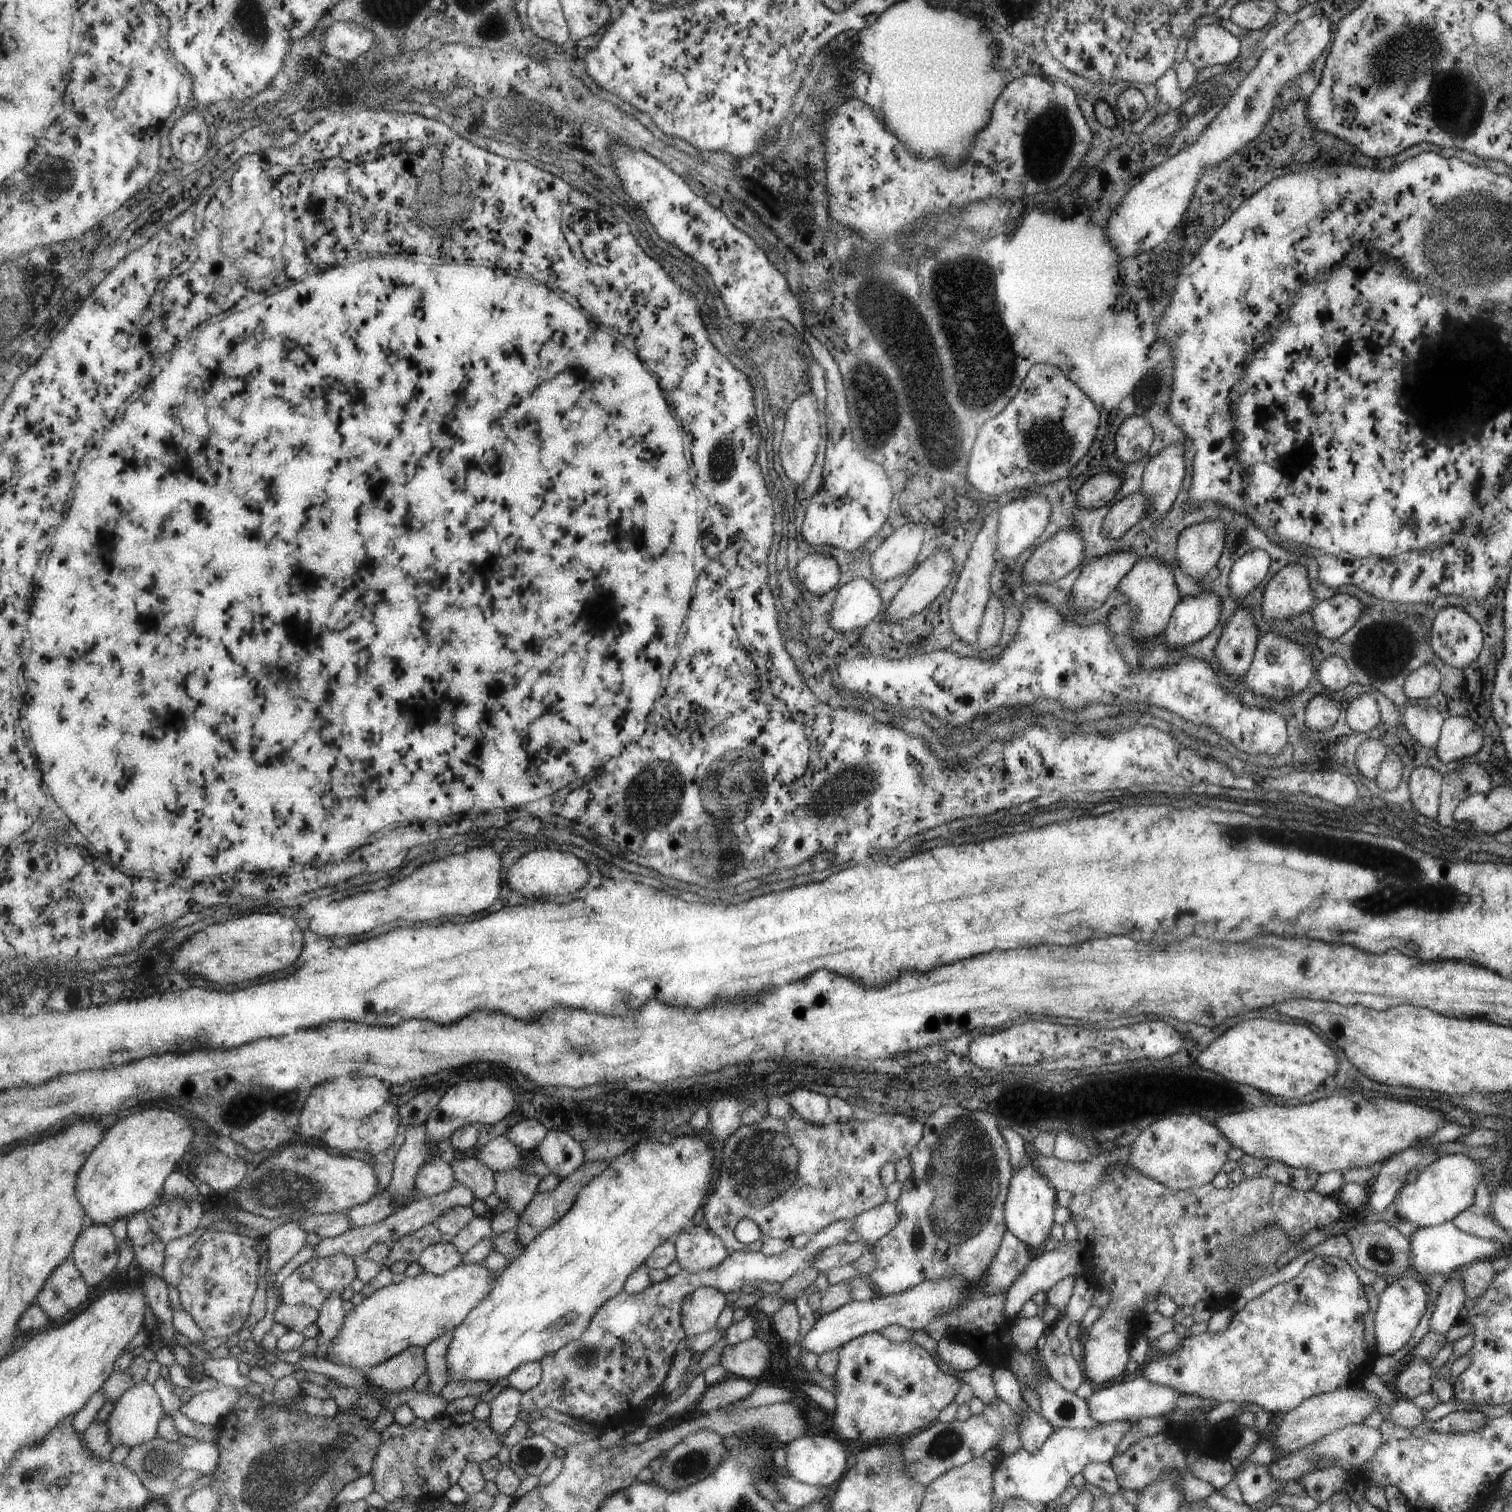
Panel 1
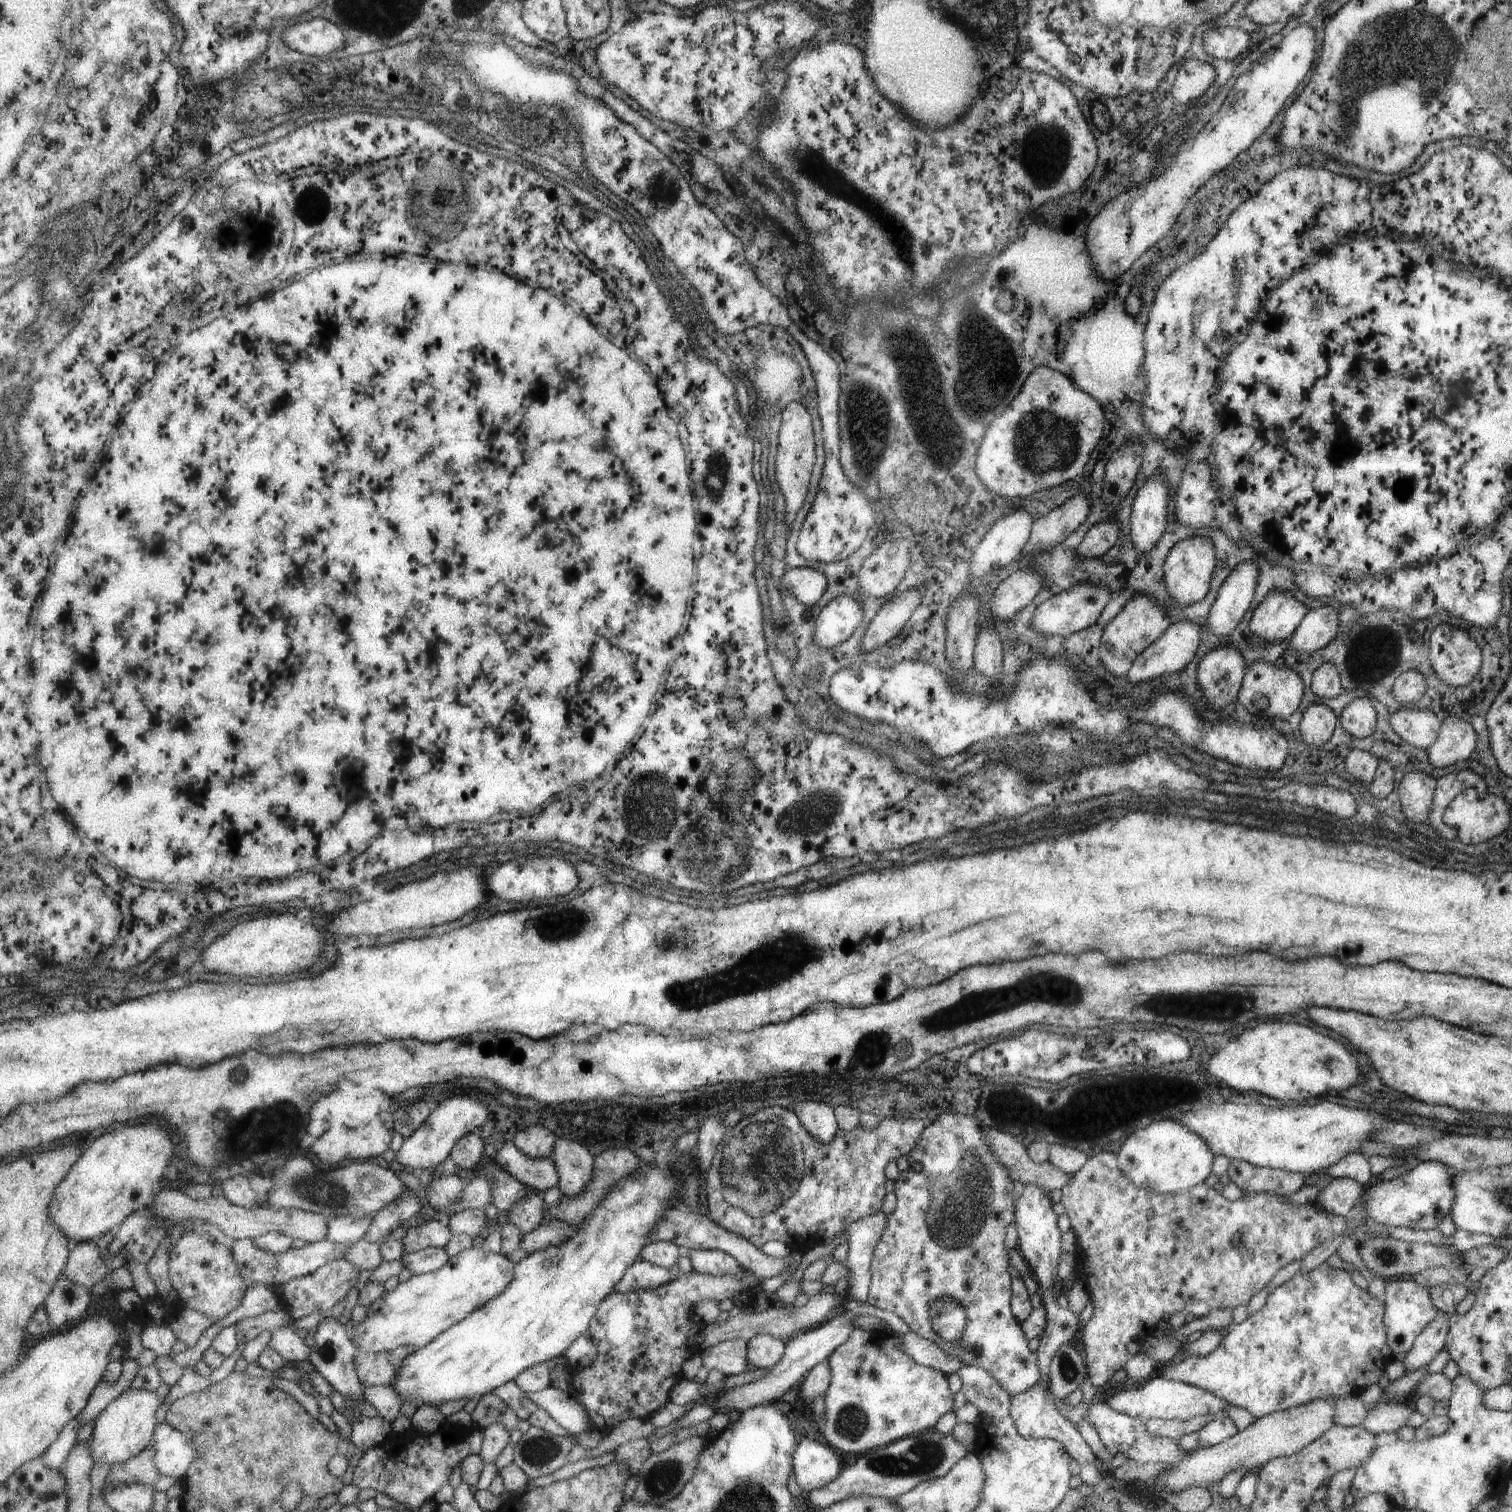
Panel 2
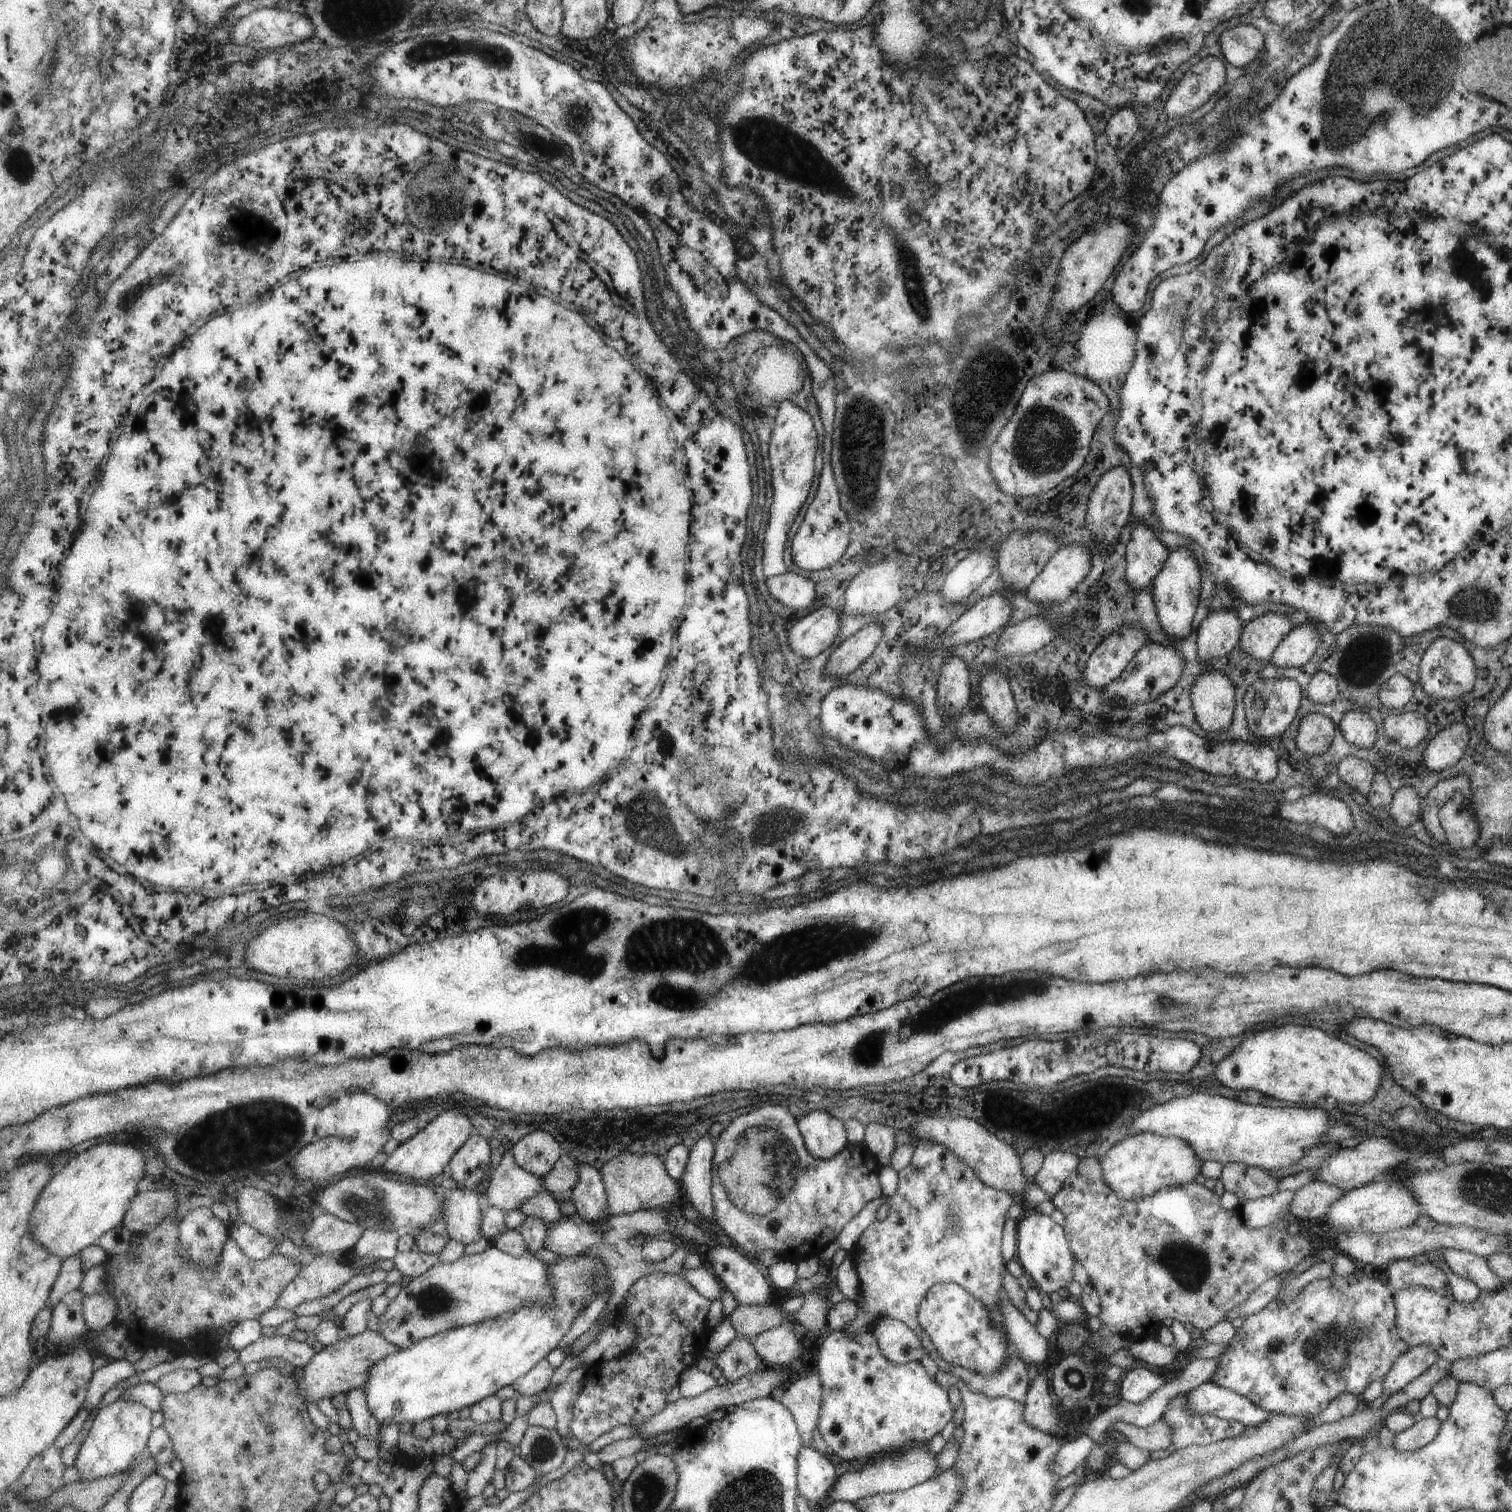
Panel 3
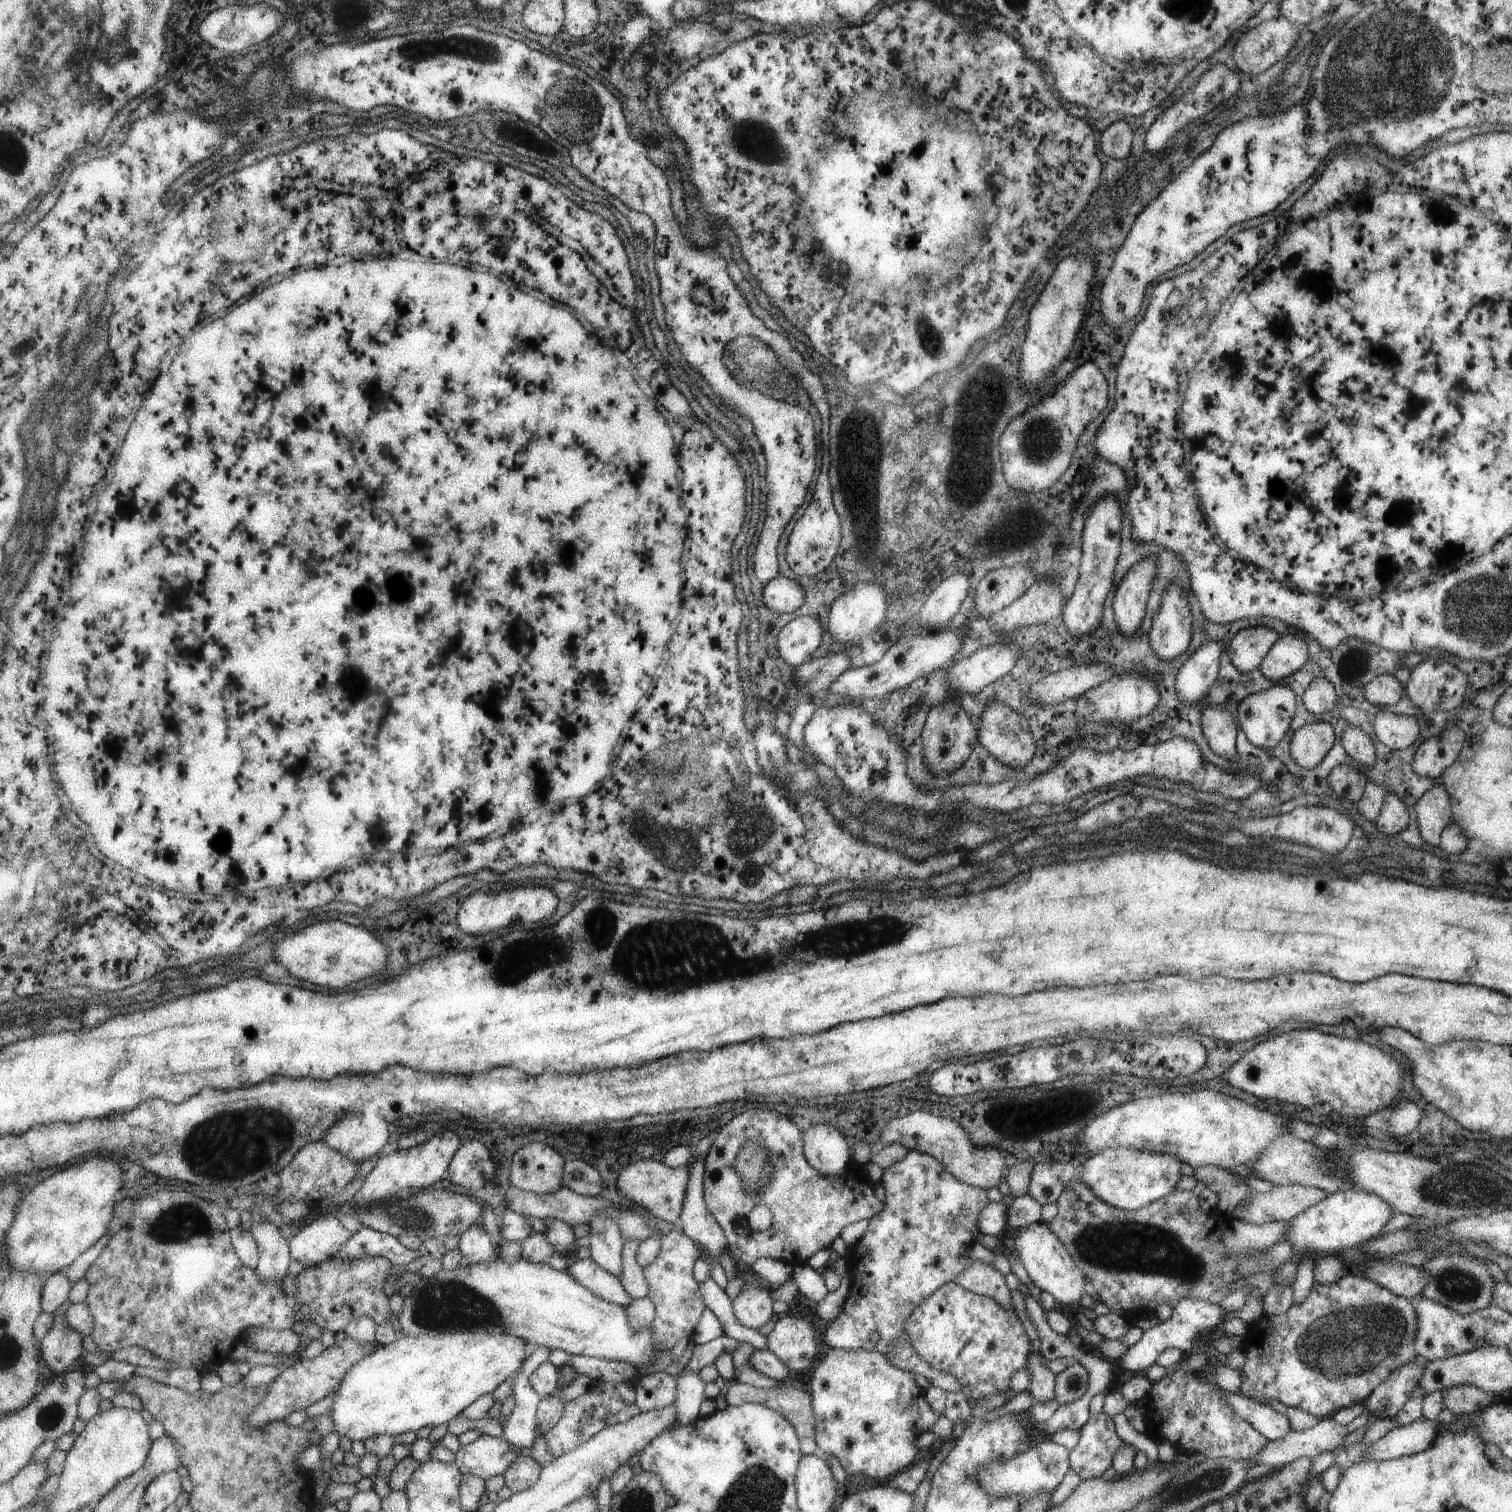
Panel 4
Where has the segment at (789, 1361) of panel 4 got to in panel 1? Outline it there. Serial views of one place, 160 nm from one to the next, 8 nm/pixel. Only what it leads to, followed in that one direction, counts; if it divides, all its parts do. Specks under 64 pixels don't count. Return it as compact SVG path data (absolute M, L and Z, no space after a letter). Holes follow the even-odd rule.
M751 1336L735 1346L727 1345L722 1352L720 1364L723 1364L732 1376L757 1382L768 1372L771 1356L768 1345L756 1336Z

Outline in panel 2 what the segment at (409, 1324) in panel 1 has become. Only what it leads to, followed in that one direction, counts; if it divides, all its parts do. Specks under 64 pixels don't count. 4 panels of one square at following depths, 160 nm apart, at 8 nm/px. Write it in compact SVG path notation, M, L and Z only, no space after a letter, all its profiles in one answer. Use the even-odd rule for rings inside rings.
M472 1247L459 1252L443 1268L412 1275L391 1292L384 1291L367 1308L365 1319L353 1326L352 1340L357 1348L372 1353L391 1352L405 1345L425 1347L504 1291L514 1279L515 1265L502 1253Z

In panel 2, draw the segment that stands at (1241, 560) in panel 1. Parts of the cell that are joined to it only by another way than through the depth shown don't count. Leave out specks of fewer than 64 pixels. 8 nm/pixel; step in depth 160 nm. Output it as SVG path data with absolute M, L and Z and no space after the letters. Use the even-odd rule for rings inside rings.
M1249 559L1233 567L1226 579L1221 583L1215 600L1208 610L1206 626L1226 642L1230 632L1239 622L1251 600L1257 578L1257 563Z

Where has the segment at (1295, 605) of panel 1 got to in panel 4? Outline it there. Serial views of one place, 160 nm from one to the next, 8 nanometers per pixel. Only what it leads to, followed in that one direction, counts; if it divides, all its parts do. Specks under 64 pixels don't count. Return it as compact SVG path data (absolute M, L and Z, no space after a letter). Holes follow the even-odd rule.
M1249 627L1238 630L1225 644L1231 664L1239 672L1257 669L1278 634L1269 627Z

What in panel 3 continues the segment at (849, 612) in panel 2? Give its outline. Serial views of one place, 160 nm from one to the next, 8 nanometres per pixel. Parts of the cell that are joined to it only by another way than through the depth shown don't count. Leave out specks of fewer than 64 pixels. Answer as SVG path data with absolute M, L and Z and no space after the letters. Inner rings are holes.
M829 607L803 613L799 622L789 630L789 646L797 656L817 656L833 642L838 624L838 613Z

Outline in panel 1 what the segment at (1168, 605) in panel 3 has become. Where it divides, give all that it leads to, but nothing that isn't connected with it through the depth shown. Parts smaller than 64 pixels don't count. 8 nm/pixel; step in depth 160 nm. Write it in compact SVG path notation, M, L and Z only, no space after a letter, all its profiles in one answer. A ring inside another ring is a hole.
M1219 520L1191 524L1176 539L1175 559L1181 570L1201 582L1203 576L1215 566L1223 550L1226 526Z

